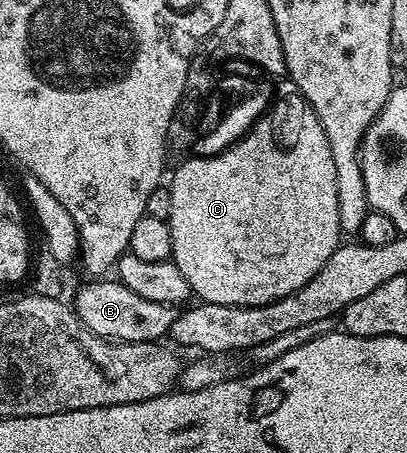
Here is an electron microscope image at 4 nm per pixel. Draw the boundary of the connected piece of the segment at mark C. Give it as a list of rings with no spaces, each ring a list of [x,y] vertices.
[[[290,91],[286,97],[278,96],[269,105],[253,126],[240,140],[213,157],[190,156],[182,160],[181,165],[173,173],[173,182],[167,185],[171,195],[171,215],[169,230],[171,231],[172,260],[183,271],[183,279],[187,279],[190,290],[198,293],[201,301],[223,303],[224,305],[266,305],[272,301],[283,299],[299,287],[303,287],[331,259],[331,255],[342,244],[343,234],[339,223],[339,195],[335,187],[335,159],[331,159],[331,147],[327,143],[325,128],[319,123],[315,111],[305,102],[304,97],[296,91]]]

